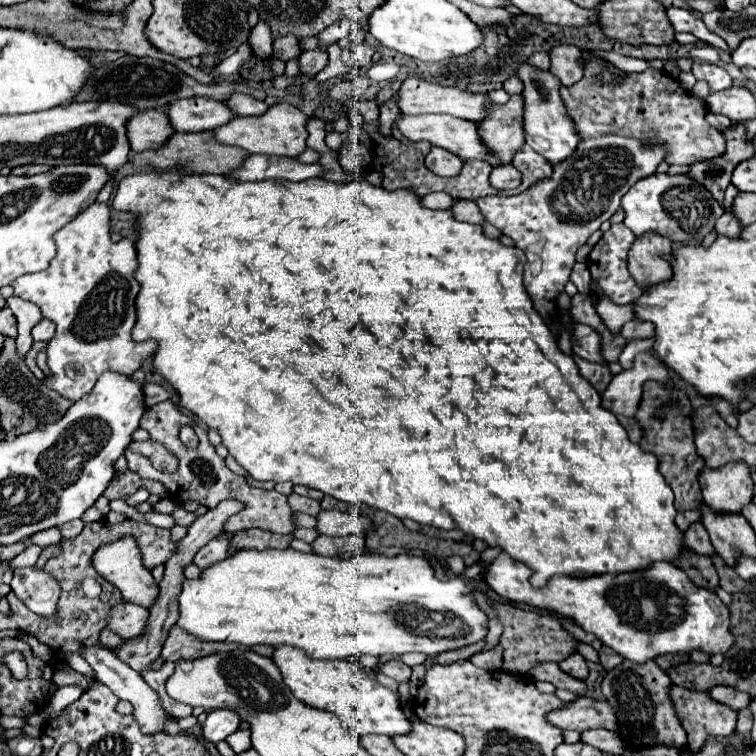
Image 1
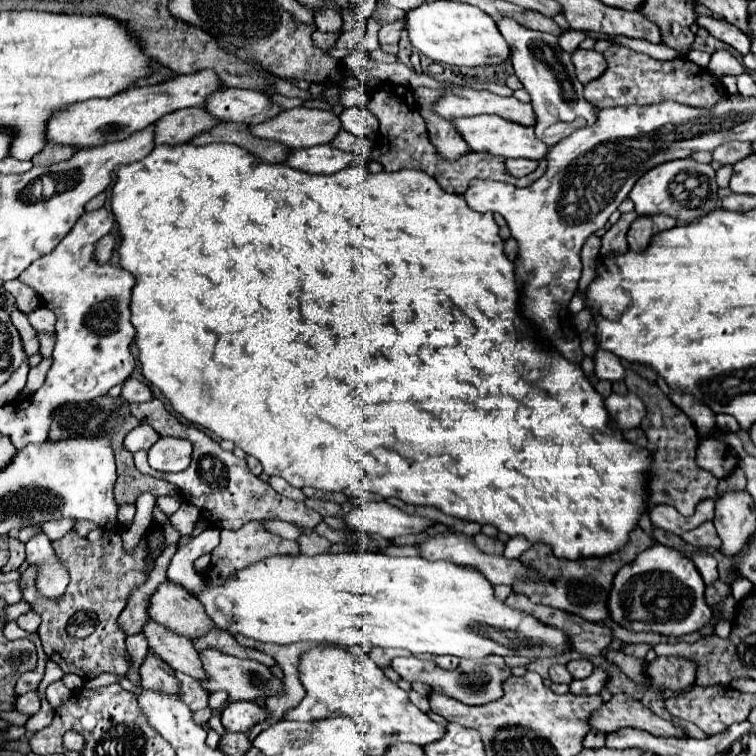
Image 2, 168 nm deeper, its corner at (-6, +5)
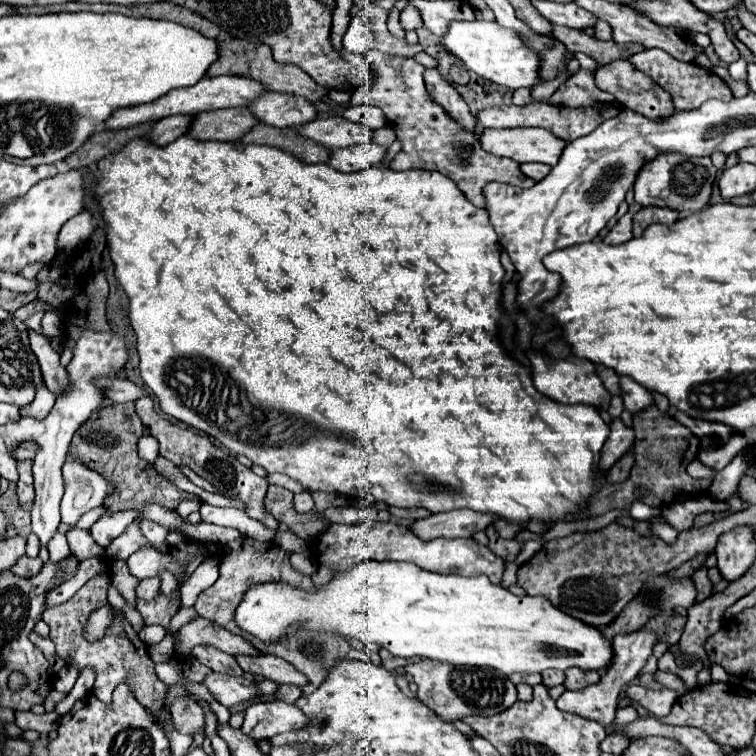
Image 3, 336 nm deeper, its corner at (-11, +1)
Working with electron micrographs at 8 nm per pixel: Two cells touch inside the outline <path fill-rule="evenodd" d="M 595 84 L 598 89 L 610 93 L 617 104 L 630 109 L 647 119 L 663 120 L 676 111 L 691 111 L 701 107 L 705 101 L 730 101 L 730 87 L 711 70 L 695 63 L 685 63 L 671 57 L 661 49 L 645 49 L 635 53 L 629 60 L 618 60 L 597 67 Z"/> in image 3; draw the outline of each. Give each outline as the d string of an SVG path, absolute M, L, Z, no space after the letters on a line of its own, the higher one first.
M652 48L637 52L629 59L629 63L632 63L636 70L648 75L653 82L660 84L660 87L663 87L665 91L669 91L673 106L676 106L678 111L697 109L709 100L727 102L733 99L732 91L727 83L711 70L704 69L695 63L682 62L661 49Z
M618 60L597 67L595 72L595 84L598 89L610 93L615 97L617 104L625 109L630 109L647 119L663 120L676 114L676 106L673 106L669 91L665 91L660 84L653 82L651 78L629 63L629 60Z

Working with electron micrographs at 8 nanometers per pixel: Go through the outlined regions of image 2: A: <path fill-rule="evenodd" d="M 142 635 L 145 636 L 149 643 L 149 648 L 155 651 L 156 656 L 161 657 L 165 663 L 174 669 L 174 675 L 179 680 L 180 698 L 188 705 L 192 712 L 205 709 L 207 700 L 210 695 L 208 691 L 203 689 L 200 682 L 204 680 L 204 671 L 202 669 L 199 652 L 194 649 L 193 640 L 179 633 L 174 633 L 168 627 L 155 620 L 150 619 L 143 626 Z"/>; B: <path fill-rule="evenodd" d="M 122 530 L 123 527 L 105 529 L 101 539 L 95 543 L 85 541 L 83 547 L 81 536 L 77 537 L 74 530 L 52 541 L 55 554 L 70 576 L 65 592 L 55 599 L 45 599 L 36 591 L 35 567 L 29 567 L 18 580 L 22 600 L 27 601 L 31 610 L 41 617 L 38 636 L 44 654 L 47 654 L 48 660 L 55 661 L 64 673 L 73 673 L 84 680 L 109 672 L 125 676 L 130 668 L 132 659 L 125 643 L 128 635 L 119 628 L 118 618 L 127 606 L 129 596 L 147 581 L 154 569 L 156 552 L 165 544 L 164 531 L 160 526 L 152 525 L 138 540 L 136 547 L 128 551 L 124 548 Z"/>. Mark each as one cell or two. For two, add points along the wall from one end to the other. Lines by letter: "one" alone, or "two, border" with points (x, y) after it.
A: two, border (174, 670), (180, 670), (200, 681)
B: one

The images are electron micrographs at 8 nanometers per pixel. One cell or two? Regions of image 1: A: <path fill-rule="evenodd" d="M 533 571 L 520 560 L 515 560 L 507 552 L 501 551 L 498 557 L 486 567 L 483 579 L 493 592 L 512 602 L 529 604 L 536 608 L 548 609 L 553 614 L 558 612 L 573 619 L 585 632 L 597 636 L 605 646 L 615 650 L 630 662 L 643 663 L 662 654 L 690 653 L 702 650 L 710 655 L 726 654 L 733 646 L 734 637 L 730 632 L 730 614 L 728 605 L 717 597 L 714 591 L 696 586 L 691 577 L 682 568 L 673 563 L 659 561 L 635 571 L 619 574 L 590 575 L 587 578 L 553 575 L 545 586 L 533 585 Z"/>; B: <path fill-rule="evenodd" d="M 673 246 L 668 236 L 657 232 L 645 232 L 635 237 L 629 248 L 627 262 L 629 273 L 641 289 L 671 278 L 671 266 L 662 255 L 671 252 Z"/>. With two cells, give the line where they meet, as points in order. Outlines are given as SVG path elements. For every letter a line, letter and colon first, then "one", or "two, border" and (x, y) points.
A: one
B: one

